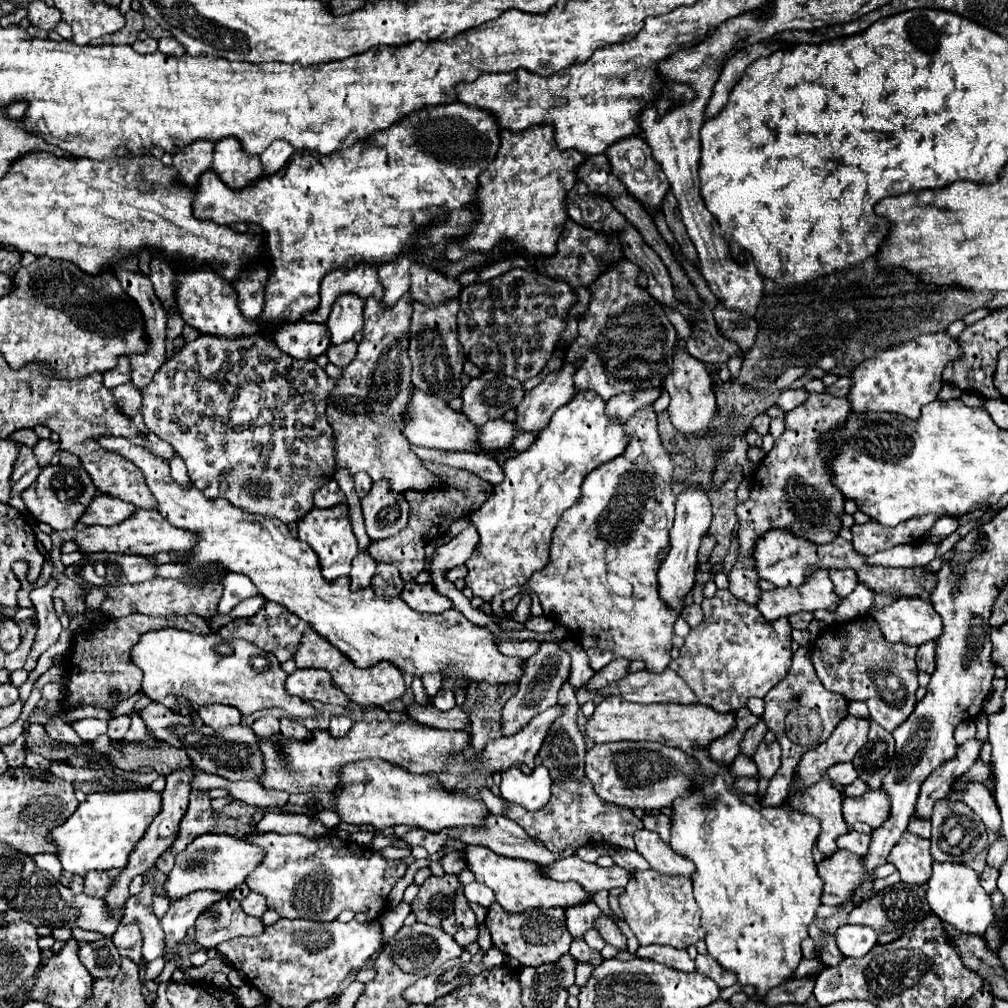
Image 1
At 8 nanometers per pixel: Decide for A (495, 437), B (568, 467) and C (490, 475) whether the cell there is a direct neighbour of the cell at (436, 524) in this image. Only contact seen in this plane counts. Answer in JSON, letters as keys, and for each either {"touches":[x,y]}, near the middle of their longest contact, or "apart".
{"A":"apart","B":{"touches":[484,501]},"C":{"touches":[461,469]}}

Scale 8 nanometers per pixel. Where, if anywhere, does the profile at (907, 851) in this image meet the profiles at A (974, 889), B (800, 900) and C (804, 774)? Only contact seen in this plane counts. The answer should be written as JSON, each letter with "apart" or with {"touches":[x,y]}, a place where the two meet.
{"A":{"touches":[931,872]},"B":"apart","C":"apart"}

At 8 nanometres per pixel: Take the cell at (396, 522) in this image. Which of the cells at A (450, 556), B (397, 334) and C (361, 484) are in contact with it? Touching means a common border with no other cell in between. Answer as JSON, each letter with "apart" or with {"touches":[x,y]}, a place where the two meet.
{"A":"apart","B":{"touches":[389,486]},"C":{"touches":[368,491]}}

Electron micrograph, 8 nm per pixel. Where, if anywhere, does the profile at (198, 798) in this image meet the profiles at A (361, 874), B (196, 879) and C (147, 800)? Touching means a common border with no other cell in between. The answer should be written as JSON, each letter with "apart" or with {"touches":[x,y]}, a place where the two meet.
{"A":"apart","B":{"touches":[194,839]},"C":"apart"}

